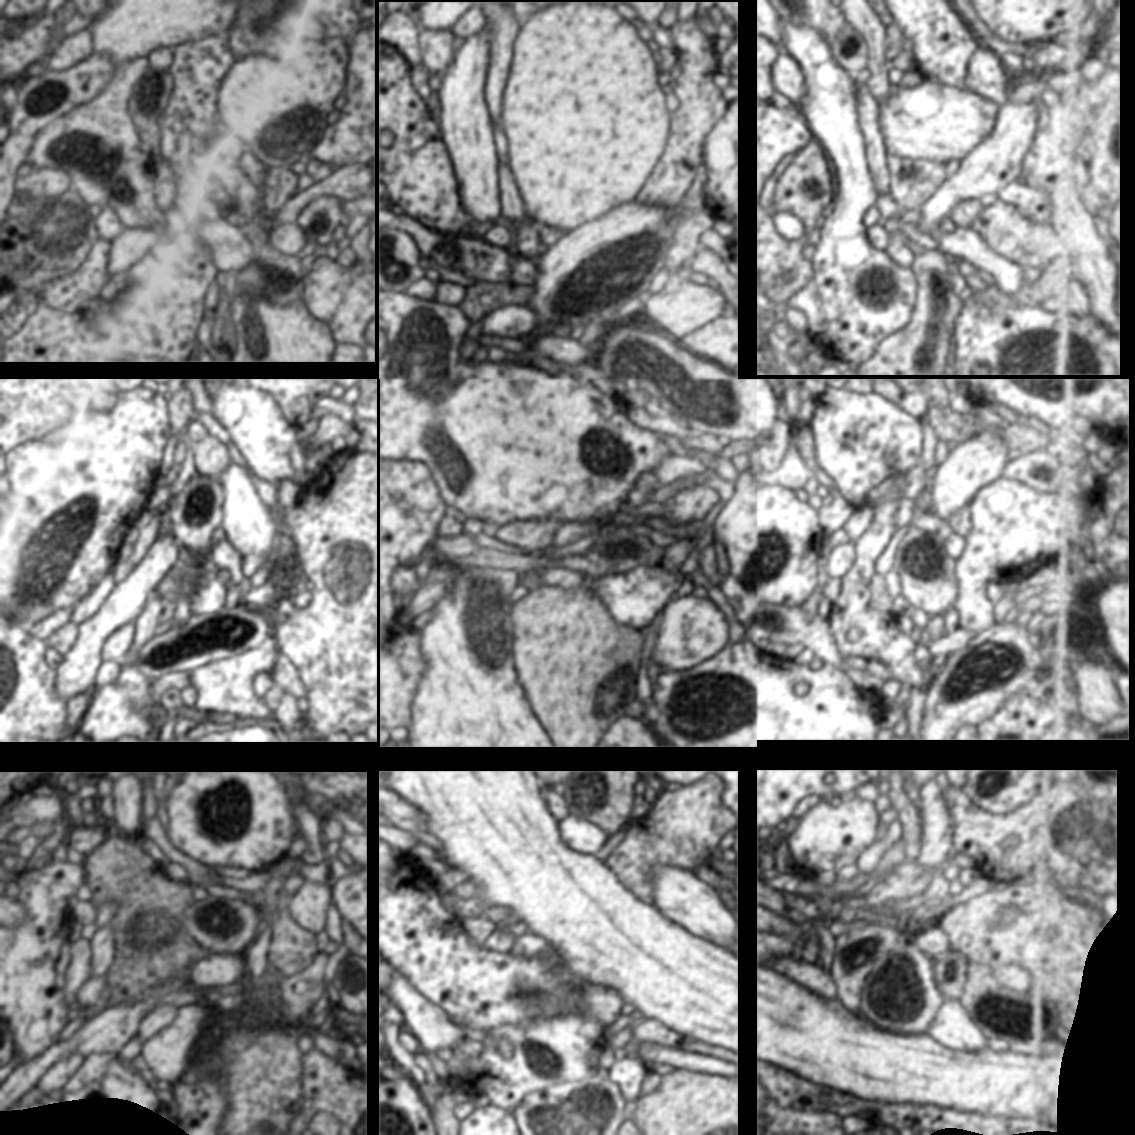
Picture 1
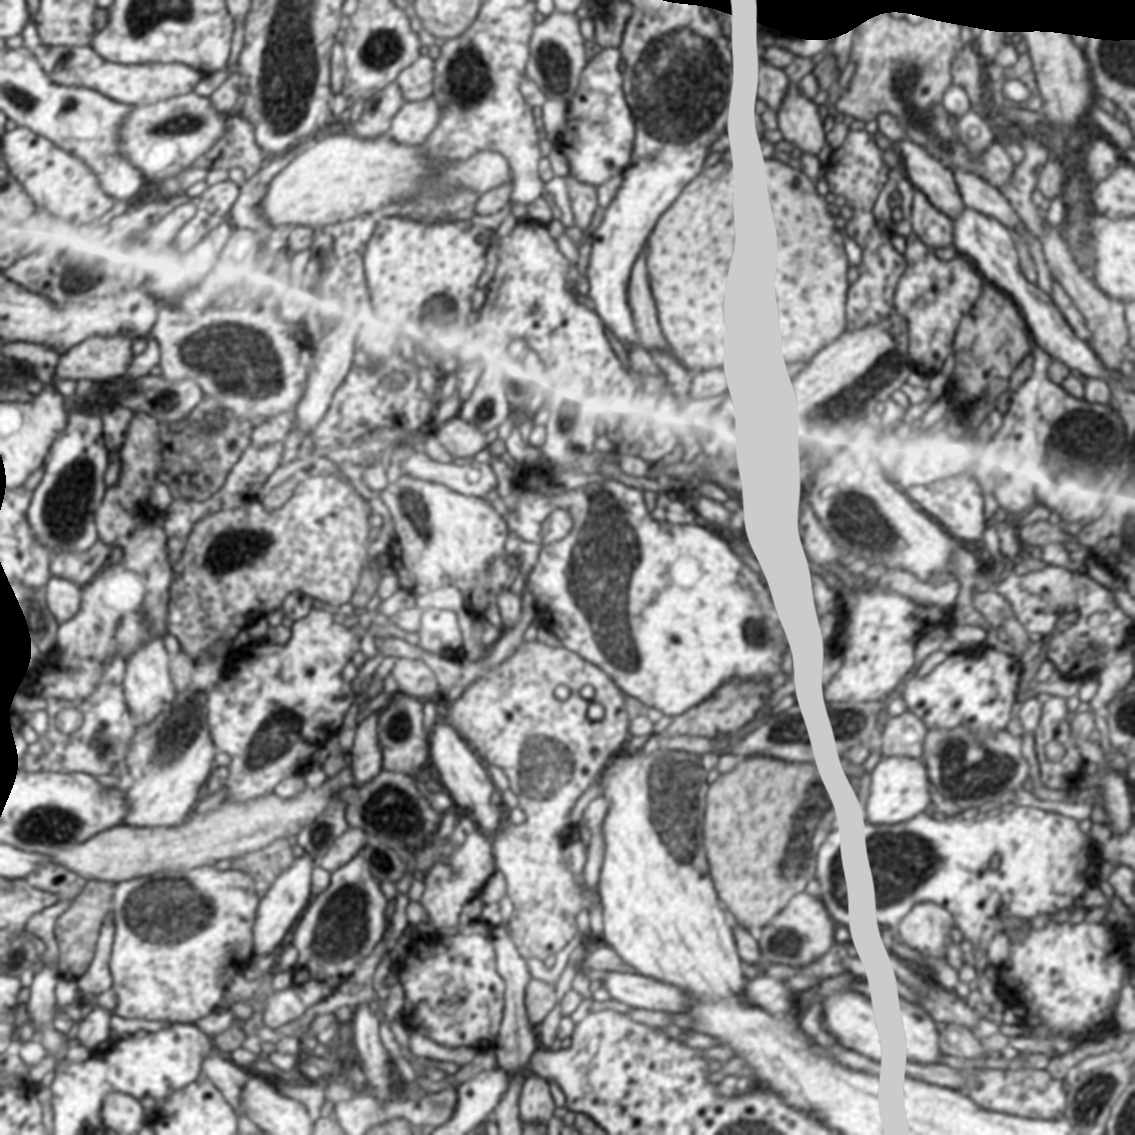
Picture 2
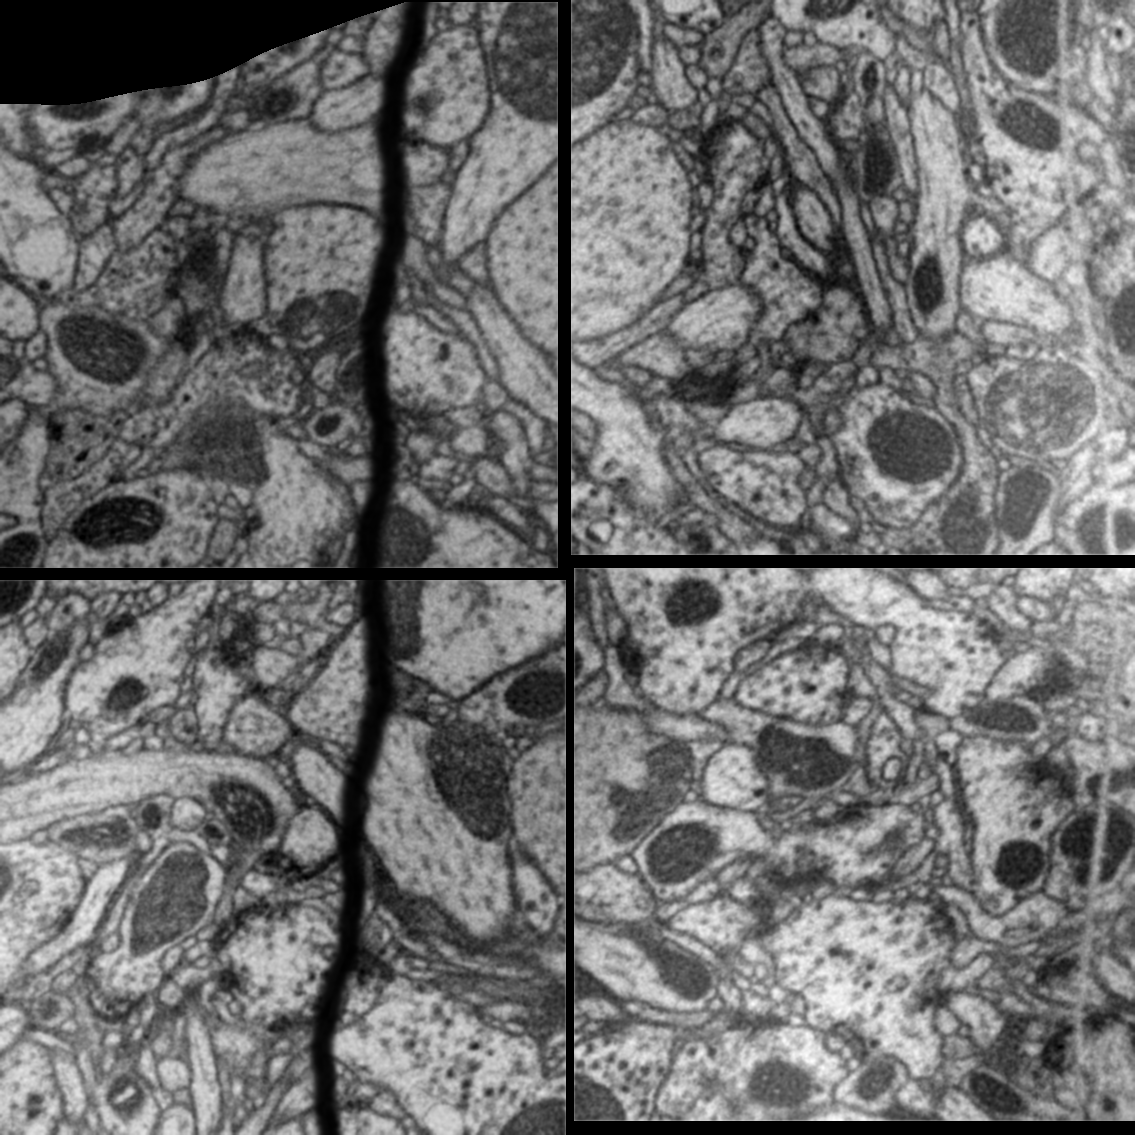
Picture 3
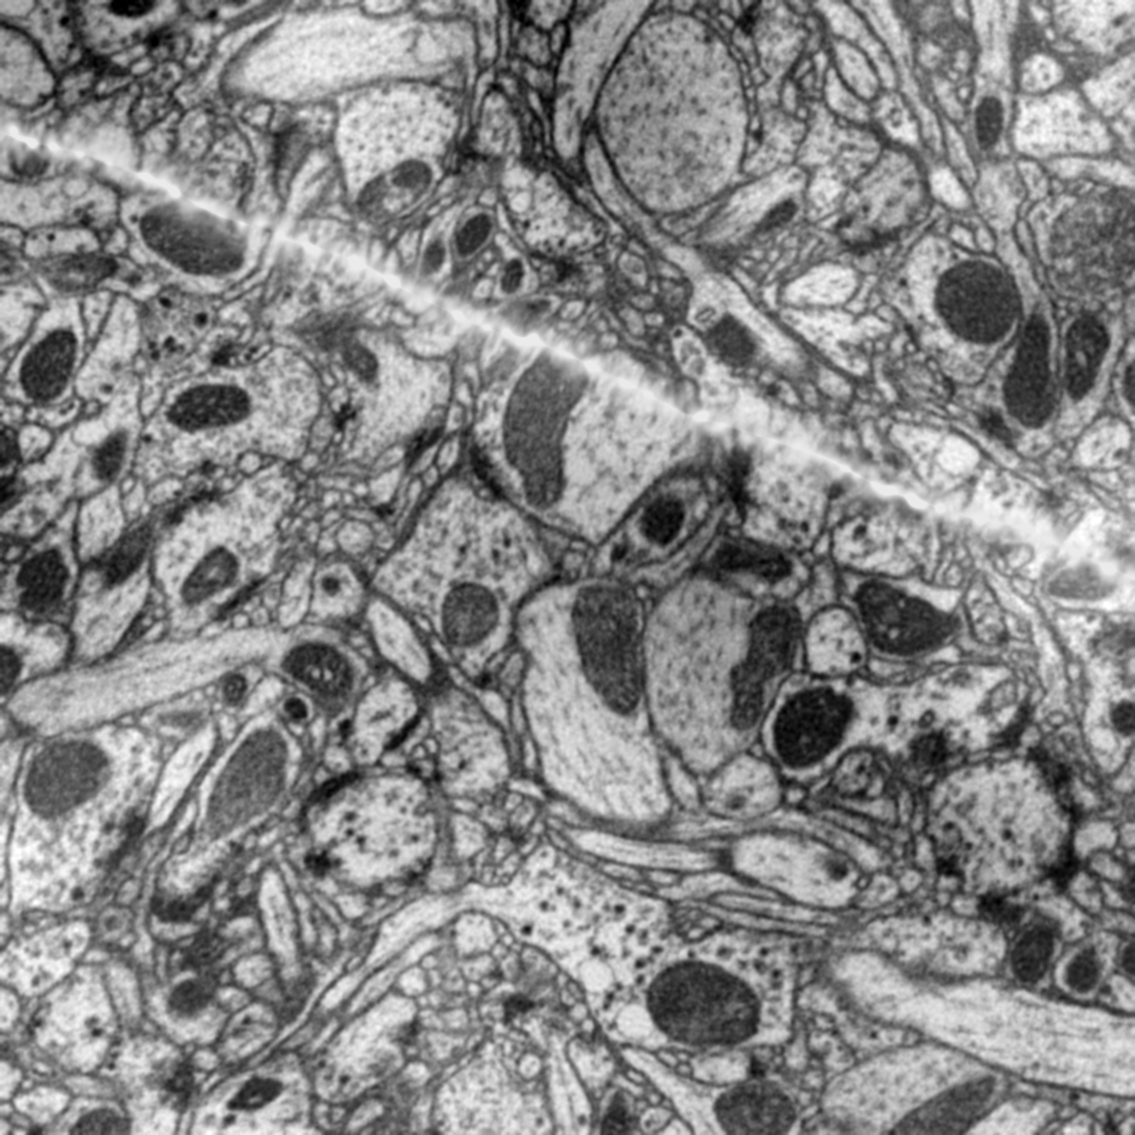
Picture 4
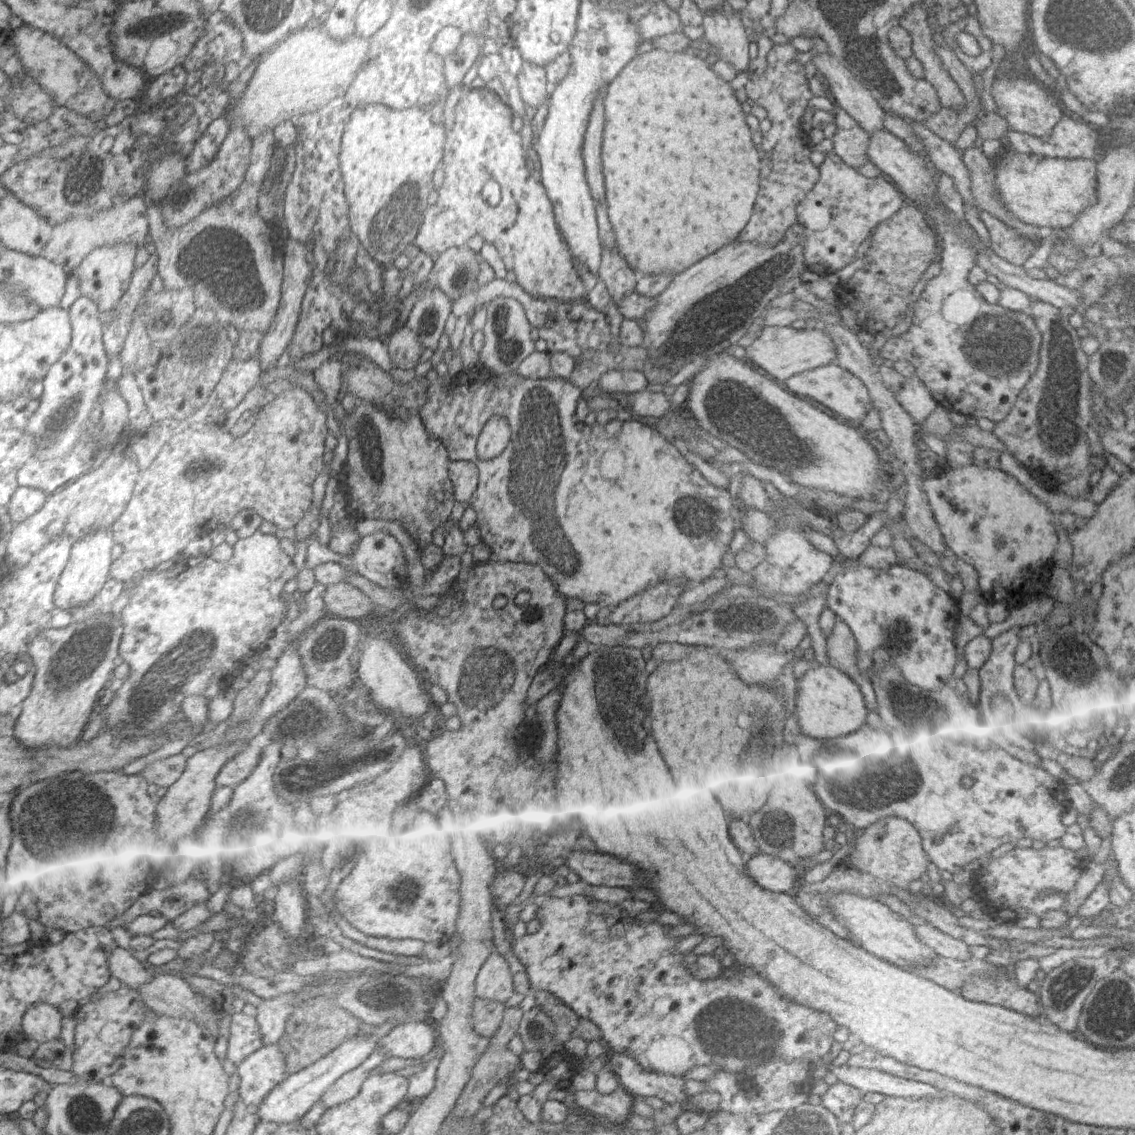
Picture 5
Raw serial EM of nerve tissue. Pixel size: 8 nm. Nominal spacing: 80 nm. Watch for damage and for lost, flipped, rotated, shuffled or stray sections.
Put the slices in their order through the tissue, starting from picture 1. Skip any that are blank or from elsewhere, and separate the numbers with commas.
1, 5, 2, 4, 3

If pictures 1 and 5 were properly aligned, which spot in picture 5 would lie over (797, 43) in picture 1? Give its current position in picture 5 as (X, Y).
(883, 112)

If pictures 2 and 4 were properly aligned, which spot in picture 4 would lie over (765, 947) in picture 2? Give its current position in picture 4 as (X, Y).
(714, 807)

